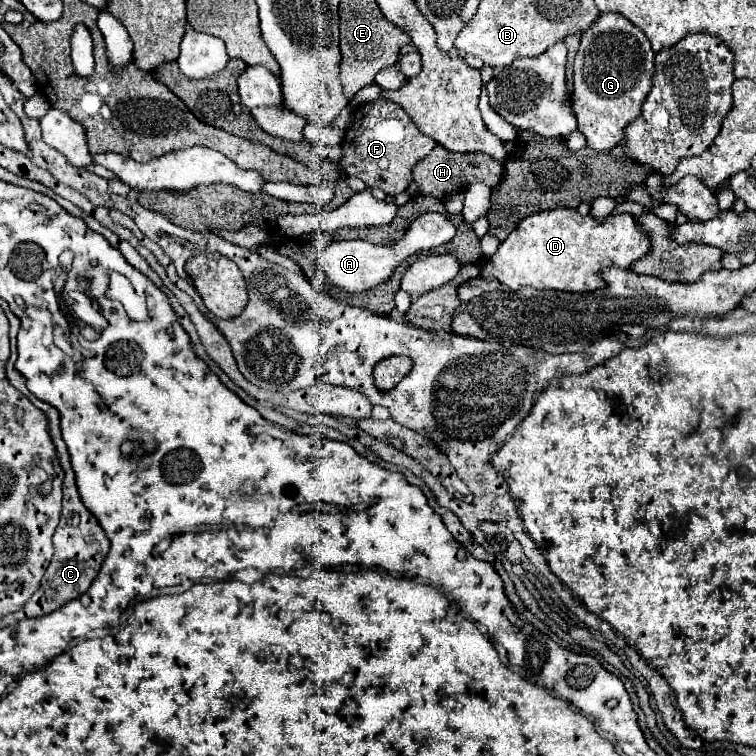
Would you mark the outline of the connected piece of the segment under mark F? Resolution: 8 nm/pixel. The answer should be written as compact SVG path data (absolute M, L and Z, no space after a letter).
M376 99L374 103L364 103L356 107L356 121L354 125L346 131L344 141L342 141L342 159L340 165L344 169L346 175L350 177L358 177L362 179L368 187L378 187L382 191L386 191L388 195L398 195L404 193L406 187L412 183L412 169L418 161L422 161L424 157L428 157L428 153L434 149L434 141L426 135L422 135L418 131L418 127L412 123L412 119L404 113L402 107L398 107L392 101L384 101L384 99Z

